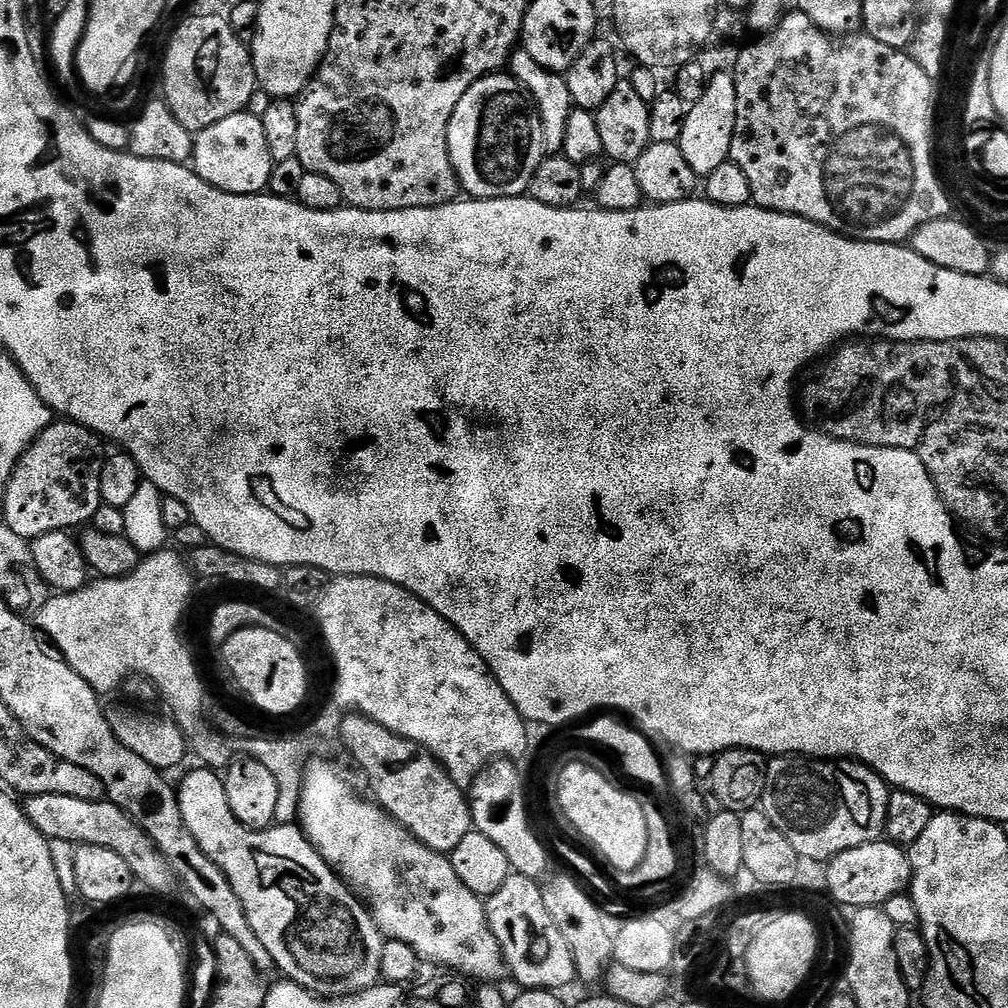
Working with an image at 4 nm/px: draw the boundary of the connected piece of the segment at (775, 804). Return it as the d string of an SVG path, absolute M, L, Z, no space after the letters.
M774 756L768 760L762 810L800 855L801 861L827 862L846 850L866 846L884 836L889 785L872 768L855 760L814 760L811 756Z

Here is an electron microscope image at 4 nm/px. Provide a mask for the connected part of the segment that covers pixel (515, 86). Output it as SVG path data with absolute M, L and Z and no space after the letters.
M511 74L483 76L466 94L452 115L448 127L448 149L452 164L460 179L460 187L469 197L477 200L497 200L511 196L523 196L532 187L532 179L538 166L544 161L546 151L543 128L536 105Z

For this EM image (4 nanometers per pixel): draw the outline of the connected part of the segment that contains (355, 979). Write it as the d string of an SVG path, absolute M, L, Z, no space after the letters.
M203 767L186 773L184 781L178 784L176 788L178 806L182 810L182 818L186 822L186 830L190 830L190 834L194 834L194 842L198 842L198 846L206 854L206 858L210 858L210 862L214 862L226 874L226 878L234 890L234 894L238 894L238 898L242 902L242 910L246 910L246 918L250 918L250 926L254 926L254 934L258 934L262 946L266 946L266 950L270 950L277 969L287 979L292 980L298 986L302 986L311 992L316 992L320 996L349 996L350 994L358 994L367 988L373 988L375 984L381 983L382 973L384 971L384 946L386 937L374 922L372 913L368 911L364 901L352 891L349 885L344 883L336 869L325 862L320 856L320 851L305 836L303 828L297 826L295 823L276 824L273 827L261 828L259 830L242 826L242 822L238 822L238 818L234 818L234 810L230 810L230 802L226 802L226 786L224 785L221 773L213 770L211 767Z

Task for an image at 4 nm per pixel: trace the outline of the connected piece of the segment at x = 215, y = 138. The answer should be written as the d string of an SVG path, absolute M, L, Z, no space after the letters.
M246 110L214 122L214 126L195 133L196 145L190 164L195 172L223 192L239 196L255 196L263 193L270 182L272 159L270 146L266 146L266 126L263 119Z

